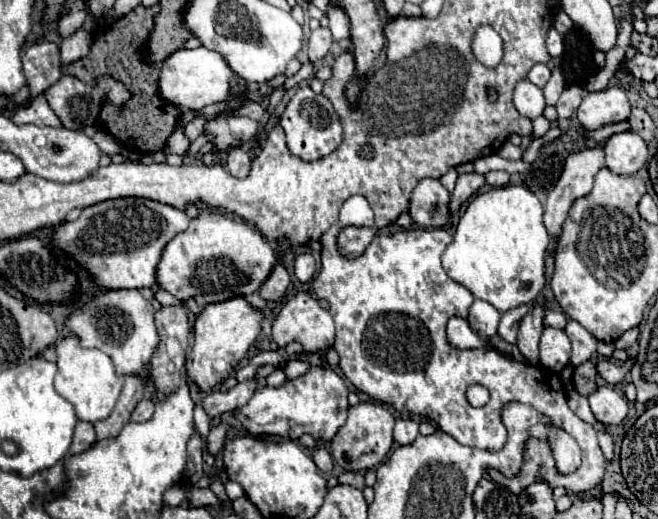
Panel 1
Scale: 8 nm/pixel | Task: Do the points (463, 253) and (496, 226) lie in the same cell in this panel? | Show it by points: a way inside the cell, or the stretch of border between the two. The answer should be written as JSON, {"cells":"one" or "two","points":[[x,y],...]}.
{"cells":"one","points":[[482,241]]}

